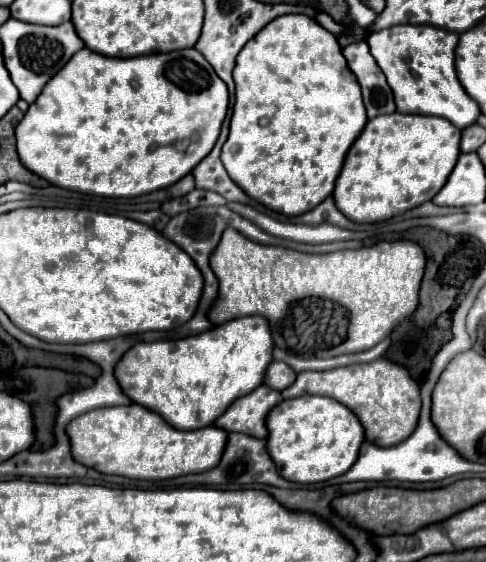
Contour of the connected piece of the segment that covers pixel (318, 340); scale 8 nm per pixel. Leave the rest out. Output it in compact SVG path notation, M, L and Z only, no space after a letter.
M229 227L211 255L211 269L219 279L219 297L209 311L213 325L223 325L245 315L263 315L271 325L275 347L305 359L337 357L375 347L415 313L421 277L425 273L425 253L413 241L379 241L355 251L309 255L277 245L255 243Z

